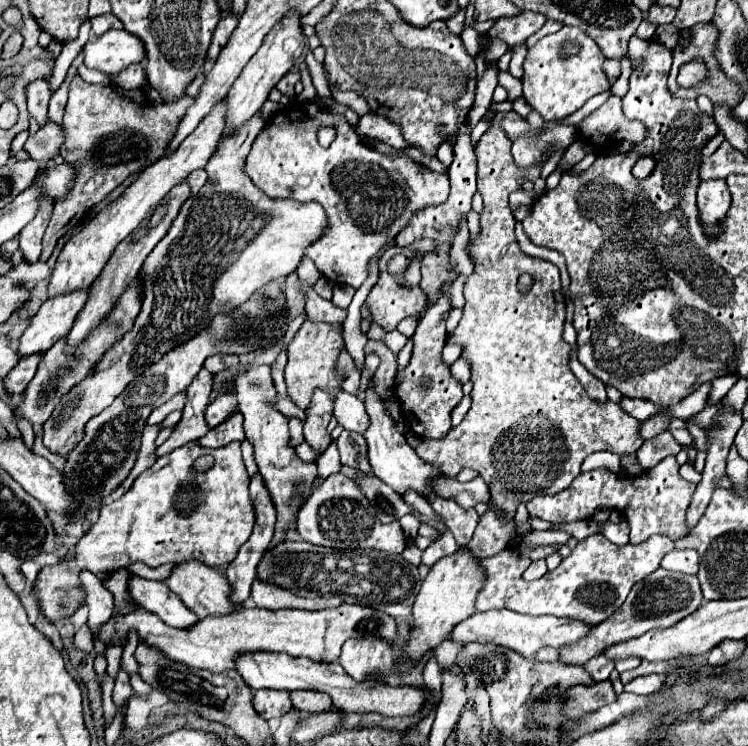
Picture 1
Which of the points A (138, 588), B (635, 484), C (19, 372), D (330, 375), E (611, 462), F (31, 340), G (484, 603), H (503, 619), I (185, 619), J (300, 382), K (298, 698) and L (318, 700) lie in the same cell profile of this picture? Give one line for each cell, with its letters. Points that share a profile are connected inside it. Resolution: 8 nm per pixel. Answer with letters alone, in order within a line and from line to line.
A I
B
C
D J
E
F
G
H
K L

